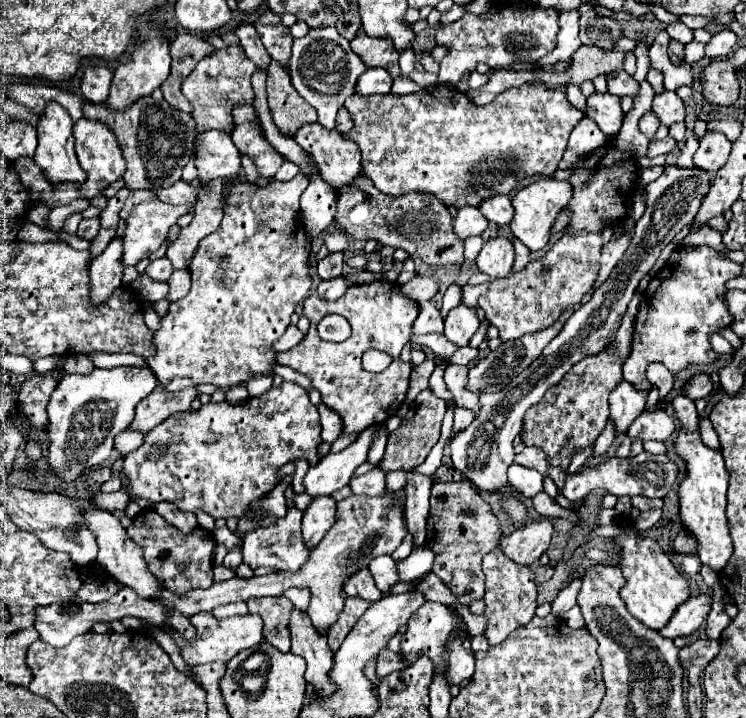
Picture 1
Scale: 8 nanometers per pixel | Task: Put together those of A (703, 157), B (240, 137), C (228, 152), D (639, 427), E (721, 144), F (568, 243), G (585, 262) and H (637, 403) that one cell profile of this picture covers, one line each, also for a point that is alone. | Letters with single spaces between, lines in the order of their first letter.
A E
B
C
D
F G
H

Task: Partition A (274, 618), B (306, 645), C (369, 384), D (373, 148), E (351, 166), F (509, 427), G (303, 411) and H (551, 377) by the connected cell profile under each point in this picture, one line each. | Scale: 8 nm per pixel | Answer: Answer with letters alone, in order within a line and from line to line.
A
B
C
D
E
F H
G

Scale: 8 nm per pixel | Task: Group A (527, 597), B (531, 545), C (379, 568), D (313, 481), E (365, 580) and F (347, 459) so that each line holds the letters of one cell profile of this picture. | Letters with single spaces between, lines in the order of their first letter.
A
B
C
D F
E

